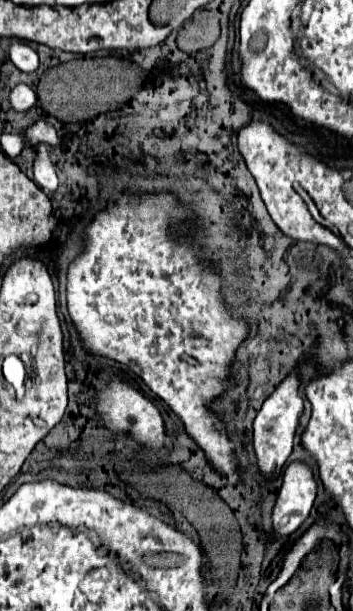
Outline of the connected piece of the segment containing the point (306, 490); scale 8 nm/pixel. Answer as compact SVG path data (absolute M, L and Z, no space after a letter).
M292 461L284 471L284 483L274 505L274 531L280 535L294 533L310 515L318 483L306 461Z

